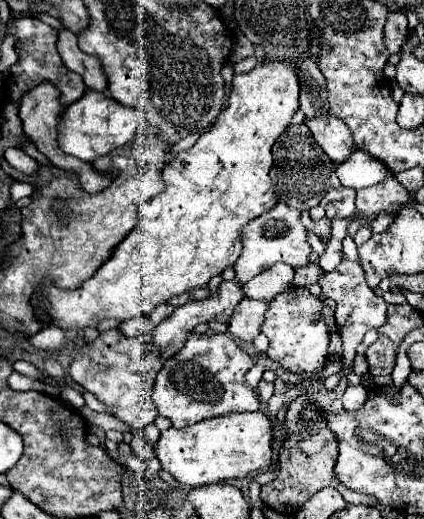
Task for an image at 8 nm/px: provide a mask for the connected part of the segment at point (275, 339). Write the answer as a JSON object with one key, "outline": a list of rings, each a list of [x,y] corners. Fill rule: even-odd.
{"outline":[[[290,287],[278,293],[268,305],[266,321],[262,327],[262,333],[270,339],[266,355],[292,373],[300,373],[302,377],[316,377],[316,369],[326,359],[326,349],[330,343],[326,323],[322,323],[320,317],[320,309],[320,299],[310,295],[304,287]]]}

